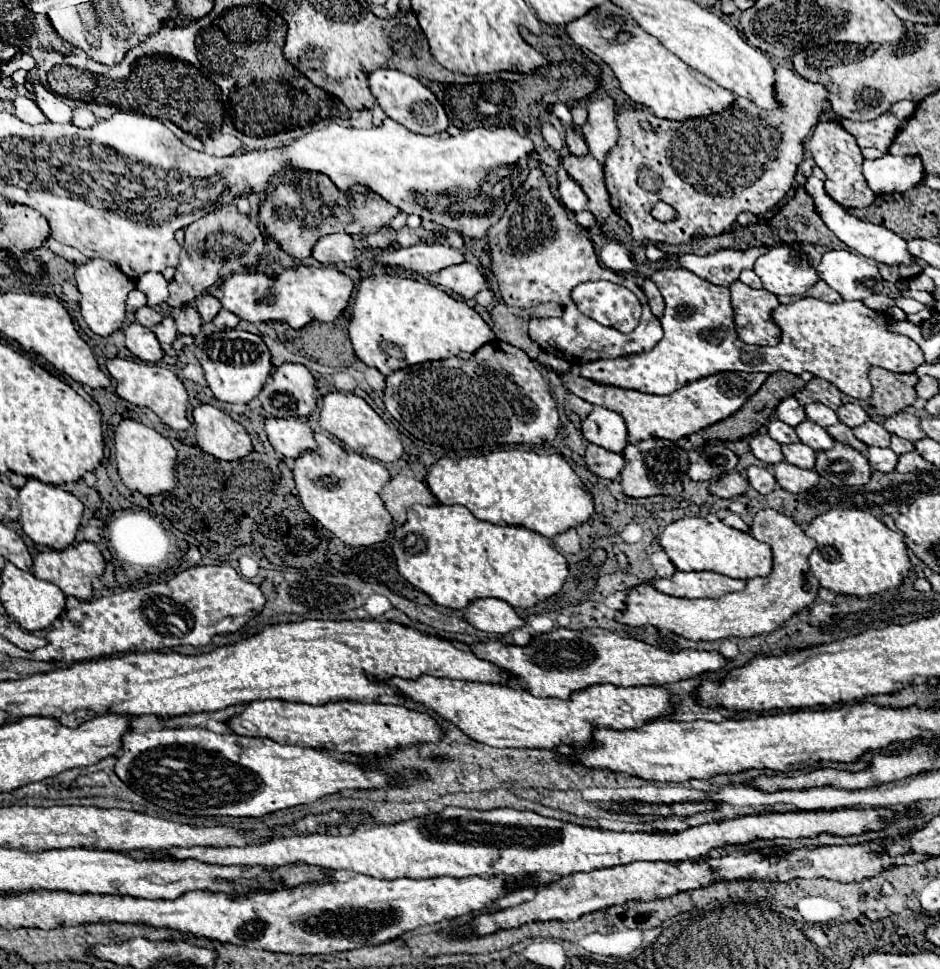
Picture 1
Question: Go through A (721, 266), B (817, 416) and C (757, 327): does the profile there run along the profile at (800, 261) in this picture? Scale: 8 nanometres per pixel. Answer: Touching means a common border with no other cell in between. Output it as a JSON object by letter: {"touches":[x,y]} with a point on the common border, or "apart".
{"A":{"touches":[758,257]},"B":"apart","C":{"touches":[770,292]}}

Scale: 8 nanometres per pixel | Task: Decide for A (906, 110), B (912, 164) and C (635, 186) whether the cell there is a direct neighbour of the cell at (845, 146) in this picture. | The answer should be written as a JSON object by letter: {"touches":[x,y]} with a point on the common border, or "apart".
{"A":"apart","B":{"touches":[866,179]},"C":{"touches":[812,132]}}

